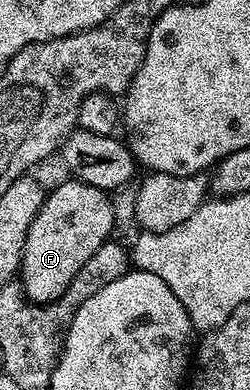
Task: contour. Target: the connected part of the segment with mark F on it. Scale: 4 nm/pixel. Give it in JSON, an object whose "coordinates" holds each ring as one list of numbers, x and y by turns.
{"coordinates":[[67,179,64,185,57,186,52,193,50,190,44,196,41,211,37,211,37,219,33,219,25,239,21,284,27,300,37,305,48,305,50,301,56,301,71,286,77,271,81,271,81,267,93,259,93,251,100,249,114,234,111,232,115,229,115,209,107,197,110,196,104,190,89,187,83,181,74,179]]}

